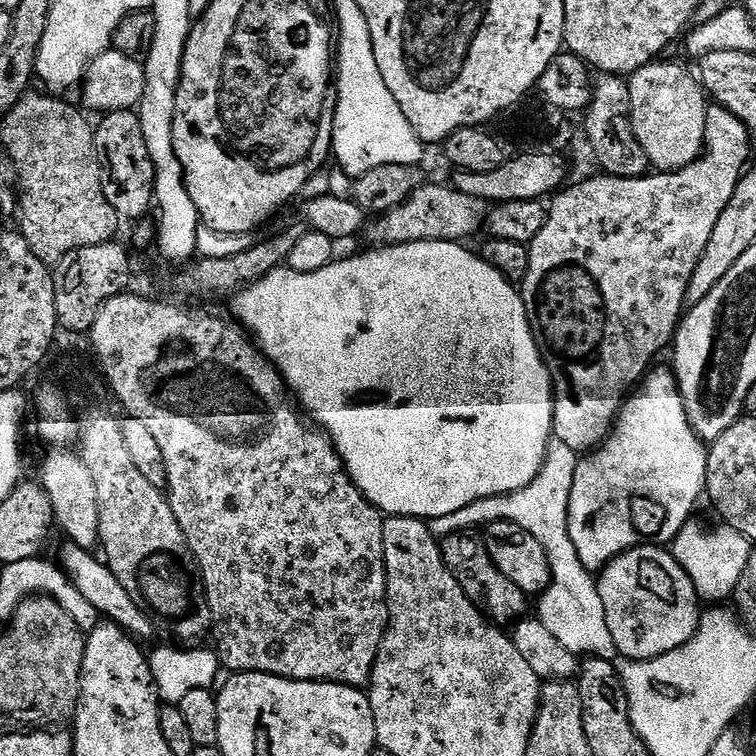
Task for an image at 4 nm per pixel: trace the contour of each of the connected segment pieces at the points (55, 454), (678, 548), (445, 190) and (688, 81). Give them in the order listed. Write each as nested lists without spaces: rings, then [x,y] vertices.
[[[52,450],[40,468],[38,483],[47,494],[54,509],[54,520],[64,527],[64,532],[73,540],[76,548],[89,550],[97,547],[100,539],[98,522],[98,493],[94,491],[94,478],[86,470],[86,462],[76,450]]]
[[[693,518],[686,526],[682,526],[680,533],[672,539],[670,551],[682,570],[686,570],[701,601],[724,602],[727,596],[729,599],[735,593],[738,578],[742,578],[742,570],[746,570],[746,562],[754,544],[738,530],[727,526],[707,528],[706,525],[699,524],[698,520]]]
[[[425,182],[414,190],[414,194],[410,194],[410,198],[406,198],[406,202],[402,202],[402,206],[377,215],[373,219],[376,221],[373,224],[371,221],[366,228],[366,236],[368,232],[368,240],[372,243],[369,245],[391,246],[394,244],[413,244],[414,242],[442,242],[443,240],[464,242],[467,241],[467,236],[474,235],[479,228],[481,231],[488,219],[490,211],[488,203],[482,198],[470,198],[470,194],[462,194],[458,189],[449,186],[447,183],[444,184]]]
[[[653,62],[632,73],[628,80],[632,129],[646,150],[646,158],[653,169],[677,172],[690,166],[704,155],[706,114],[709,97],[699,79],[680,64]]]

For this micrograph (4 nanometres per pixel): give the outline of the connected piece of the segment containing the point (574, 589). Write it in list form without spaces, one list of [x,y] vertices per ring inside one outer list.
[[[553,439],[548,446],[548,453],[544,459],[544,465],[539,474],[522,490],[514,490],[505,496],[491,496],[475,500],[472,504],[467,504],[462,510],[454,514],[442,514],[442,518],[434,518],[427,521],[430,534],[434,534],[439,541],[445,540],[448,536],[453,536],[459,532],[472,532],[473,530],[483,529],[494,522],[514,522],[514,526],[522,526],[526,534],[531,534],[540,545],[542,550],[546,550],[546,558],[550,562],[552,571],[552,582],[543,594],[539,597],[540,612],[538,618],[566,651],[573,652],[577,658],[591,658],[597,656],[603,660],[615,661],[618,653],[616,643],[610,634],[610,626],[606,626],[606,608],[602,606],[602,594],[597,577],[582,566],[582,558],[578,558],[578,550],[574,550],[574,542],[570,542],[568,533],[568,511],[570,510],[570,490],[574,486],[574,470],[578,463],[578,454],[566,446],[566,442]]]

